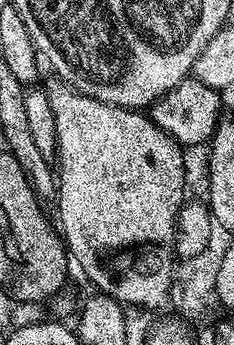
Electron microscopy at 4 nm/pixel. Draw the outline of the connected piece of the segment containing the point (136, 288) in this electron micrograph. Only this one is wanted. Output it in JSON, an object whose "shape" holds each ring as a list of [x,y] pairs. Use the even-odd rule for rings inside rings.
{"shape":[[[52,80],[46,86],[50,112],[54,112],[54,128],[56,129],[55,161],[58,163],[58,203],[60,202],[60,222],[58,230],[62,241],[70,255],[71,261],[84,269],[84,274],[93,282],[99,293],[106,294],[125,307],[141,306],[144,310],[156,310],[170,297],[172,289],[172,271],[174,267],[174,243],[176,240],[176,221],[181,206],[185,204],[184,197],[184,154],[179,142],[173,140],[162,128],[152,123],[147,113],[138,110],[127,110],[121,106],[111,106],[102,100],[94,100],[72,86],[59,80]]]}

